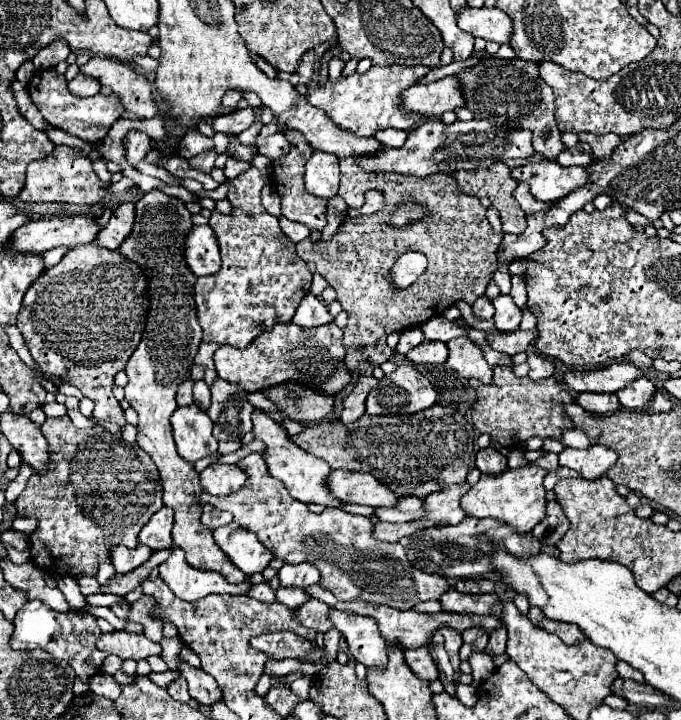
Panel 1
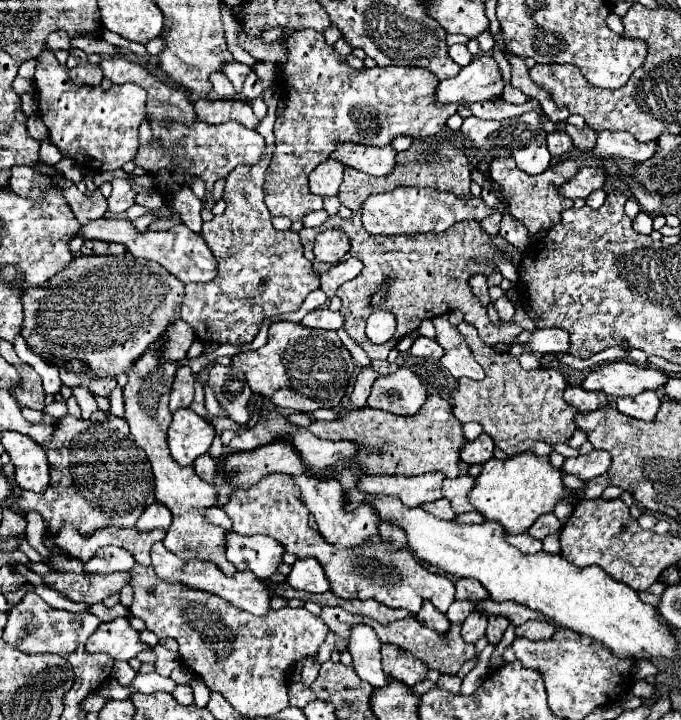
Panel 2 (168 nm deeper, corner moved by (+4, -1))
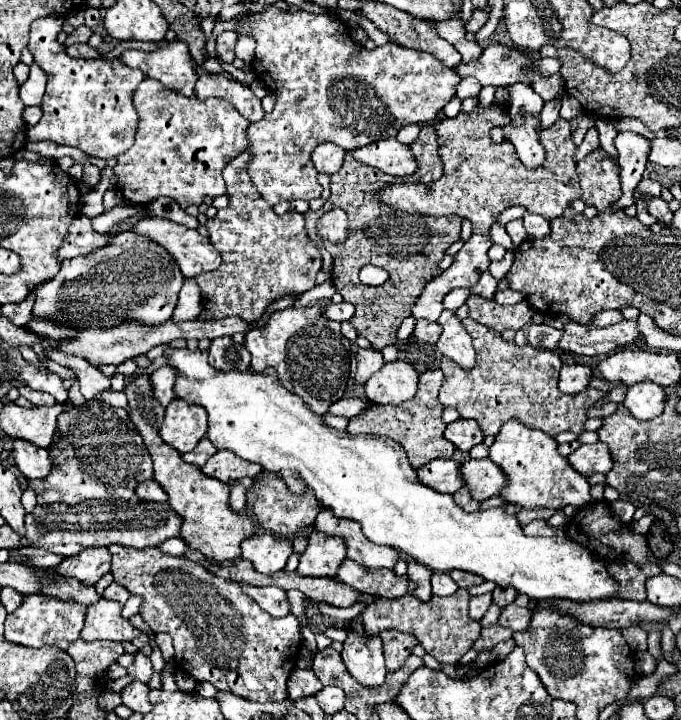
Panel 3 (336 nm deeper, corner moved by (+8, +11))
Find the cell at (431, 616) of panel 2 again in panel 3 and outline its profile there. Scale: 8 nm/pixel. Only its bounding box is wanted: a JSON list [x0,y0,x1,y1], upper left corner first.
[407,562,433,602]

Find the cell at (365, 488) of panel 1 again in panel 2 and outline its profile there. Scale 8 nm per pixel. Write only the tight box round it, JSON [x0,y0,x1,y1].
[359,472,443,506]

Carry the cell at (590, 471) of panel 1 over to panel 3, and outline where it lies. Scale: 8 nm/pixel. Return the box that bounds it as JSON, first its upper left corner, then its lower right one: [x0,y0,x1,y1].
[567,442,613,476]

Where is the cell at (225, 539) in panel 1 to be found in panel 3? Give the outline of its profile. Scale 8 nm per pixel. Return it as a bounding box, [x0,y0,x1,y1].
[241,534,291,574]

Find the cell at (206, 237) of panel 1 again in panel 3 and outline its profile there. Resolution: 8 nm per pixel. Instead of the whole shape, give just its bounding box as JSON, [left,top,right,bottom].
[121,216,221,278]

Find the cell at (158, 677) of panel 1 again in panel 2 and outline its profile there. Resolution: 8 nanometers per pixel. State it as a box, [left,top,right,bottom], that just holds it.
[113,660,135,684]

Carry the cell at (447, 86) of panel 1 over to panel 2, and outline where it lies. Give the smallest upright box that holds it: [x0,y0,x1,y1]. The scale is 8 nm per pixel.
[437,54,505,104]

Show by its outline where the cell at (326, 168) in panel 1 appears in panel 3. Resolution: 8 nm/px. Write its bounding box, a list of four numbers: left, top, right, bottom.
[311,142,345,174]

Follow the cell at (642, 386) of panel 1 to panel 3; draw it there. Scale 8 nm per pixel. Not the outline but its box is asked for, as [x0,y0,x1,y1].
[623,380,665,420]

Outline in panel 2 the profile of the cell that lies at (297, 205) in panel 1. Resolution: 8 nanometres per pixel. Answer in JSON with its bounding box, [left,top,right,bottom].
[263,28,459,222]

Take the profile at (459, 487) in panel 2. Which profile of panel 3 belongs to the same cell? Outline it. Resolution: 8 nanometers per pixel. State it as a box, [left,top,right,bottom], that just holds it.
[461,460,505,500]

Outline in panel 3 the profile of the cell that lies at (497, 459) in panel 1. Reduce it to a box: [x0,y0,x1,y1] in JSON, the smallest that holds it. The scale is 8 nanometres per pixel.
[445,418,483,452]

